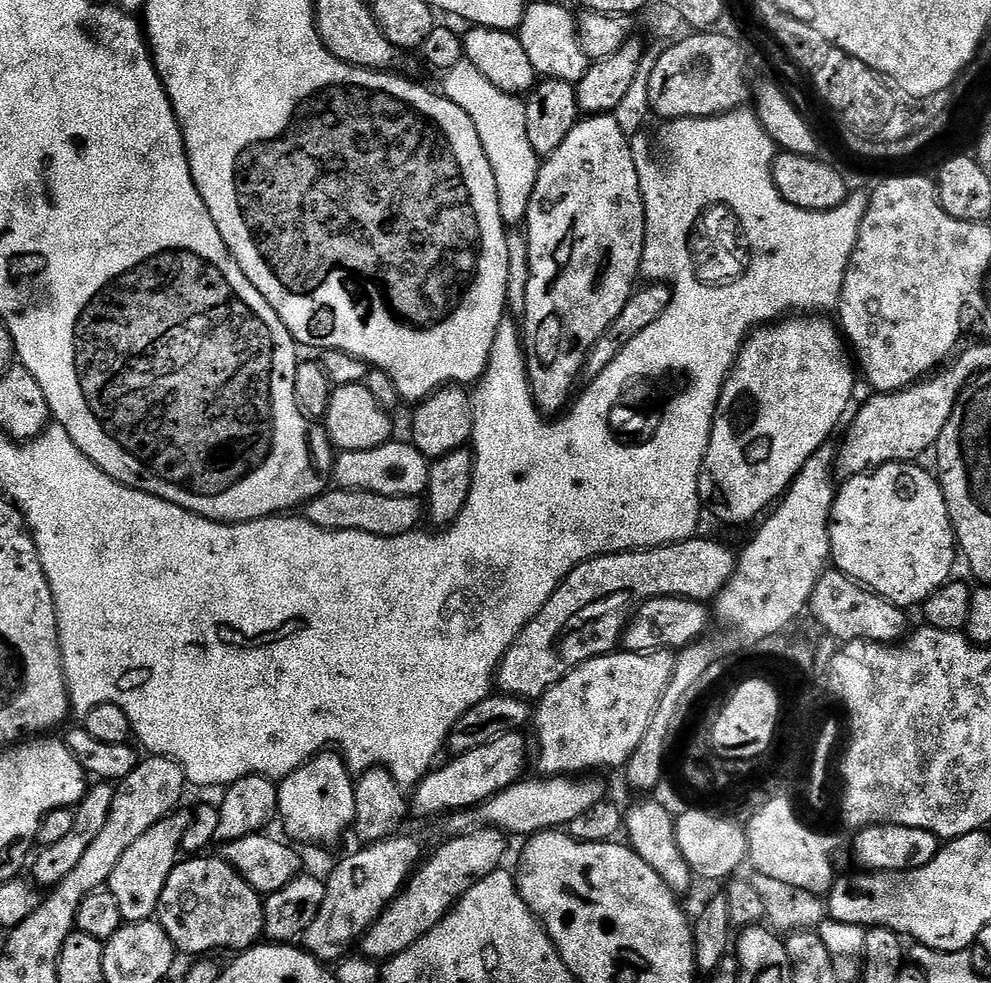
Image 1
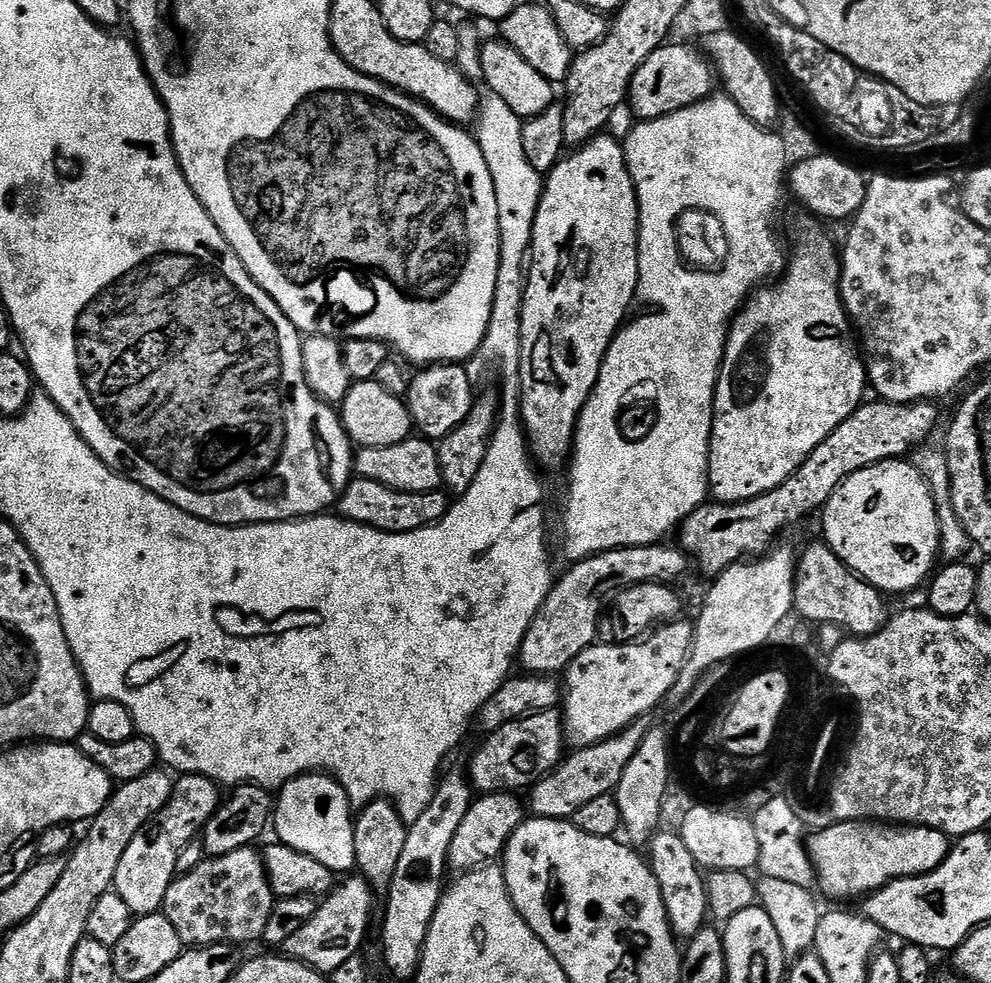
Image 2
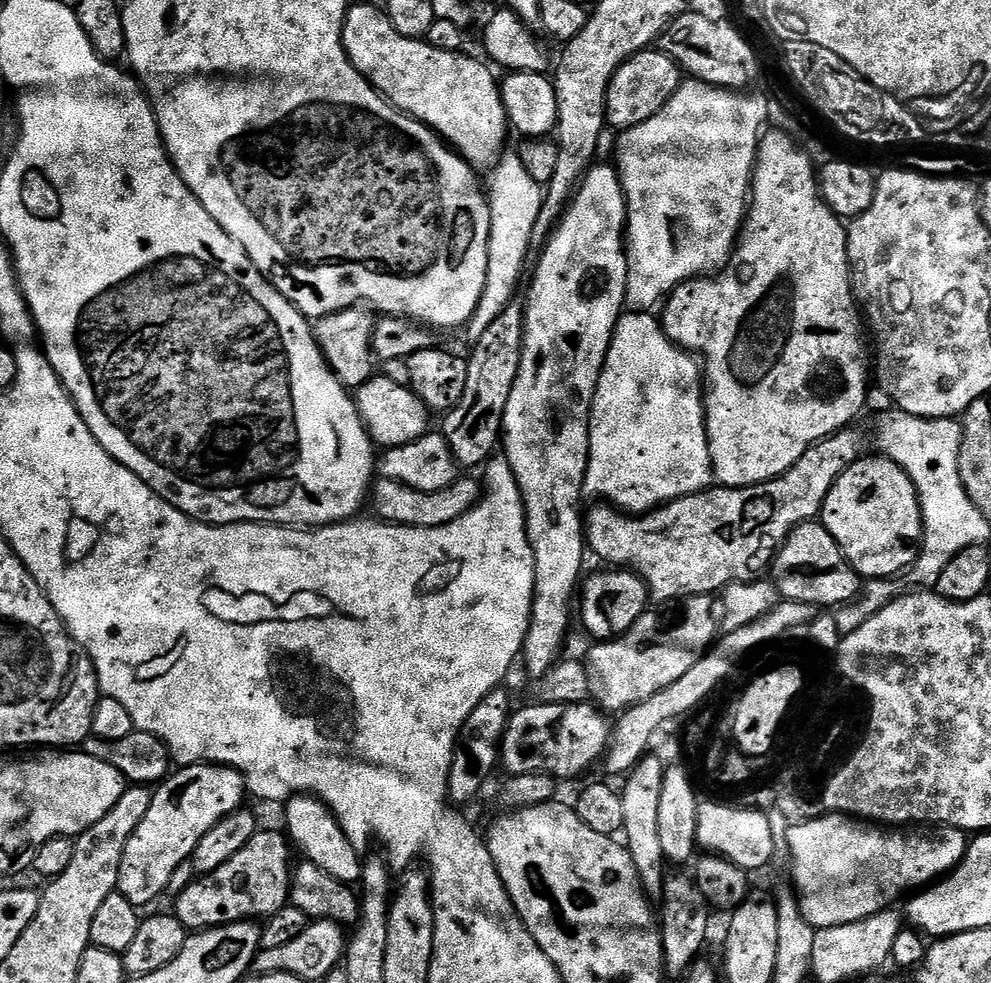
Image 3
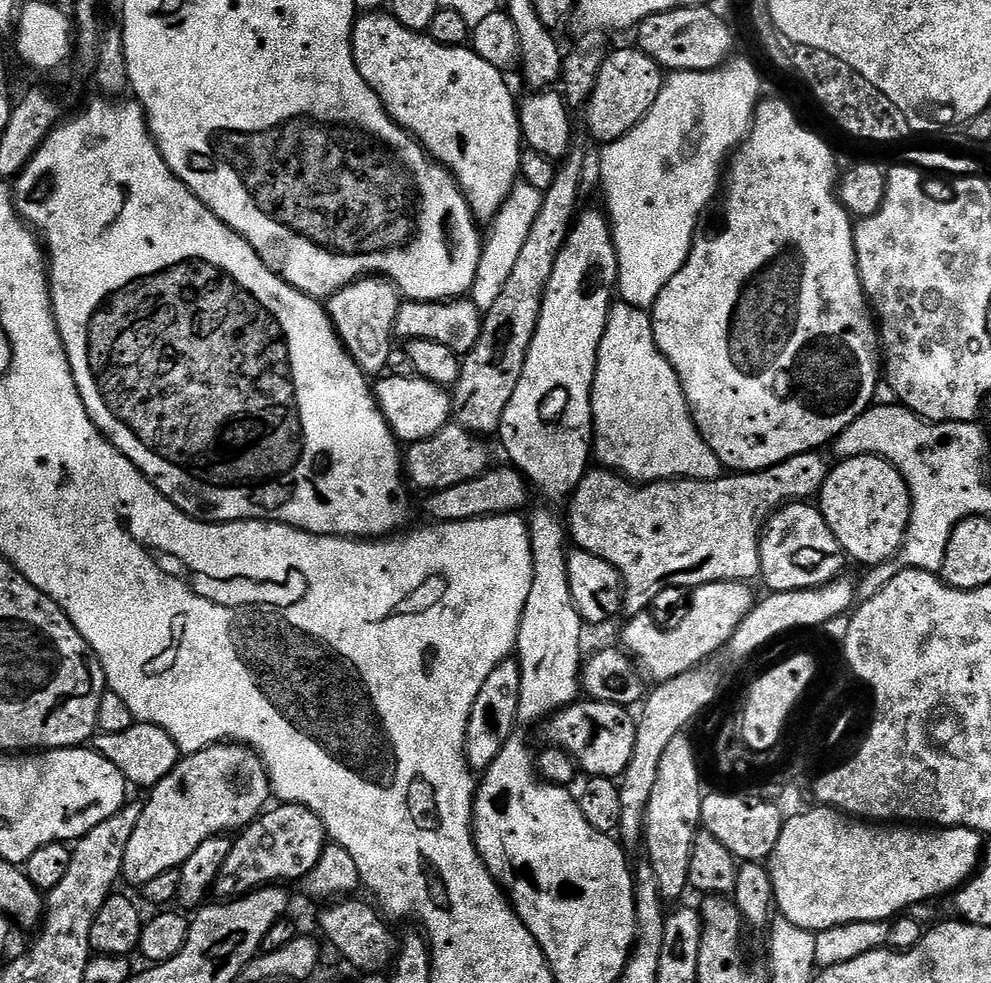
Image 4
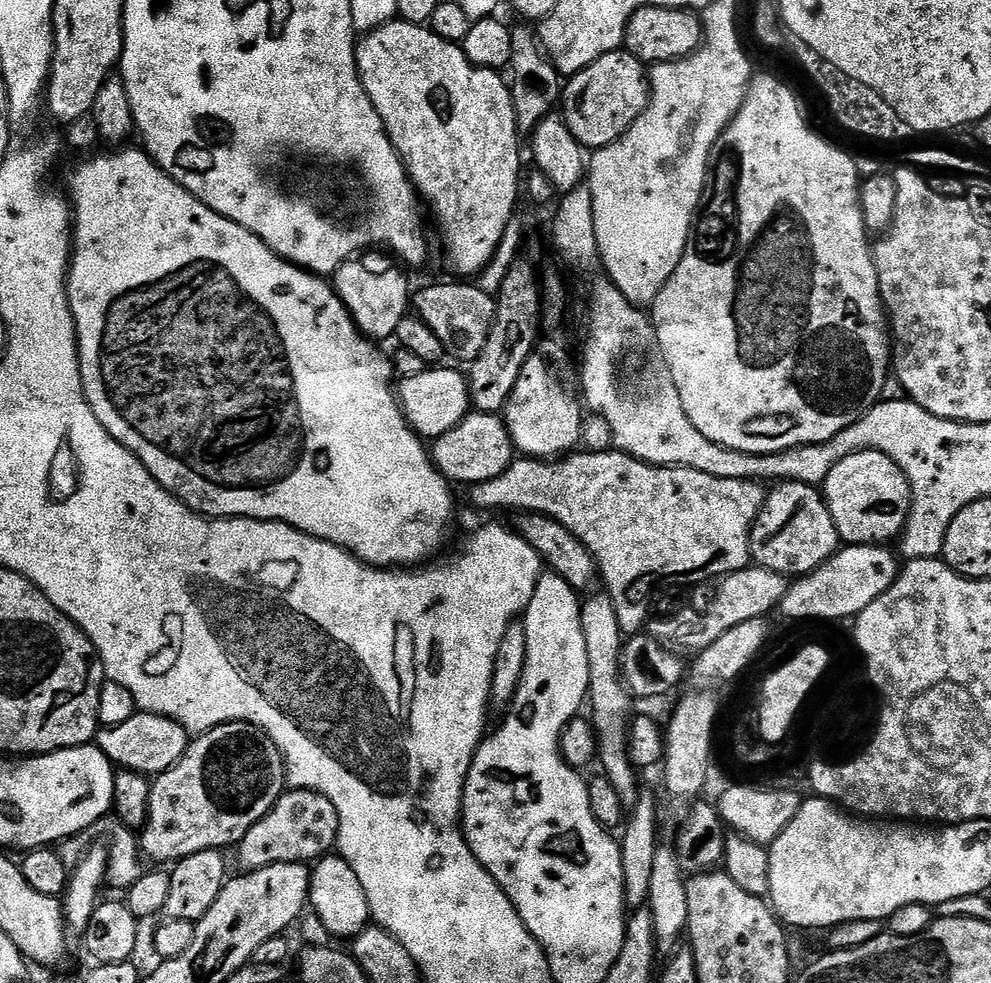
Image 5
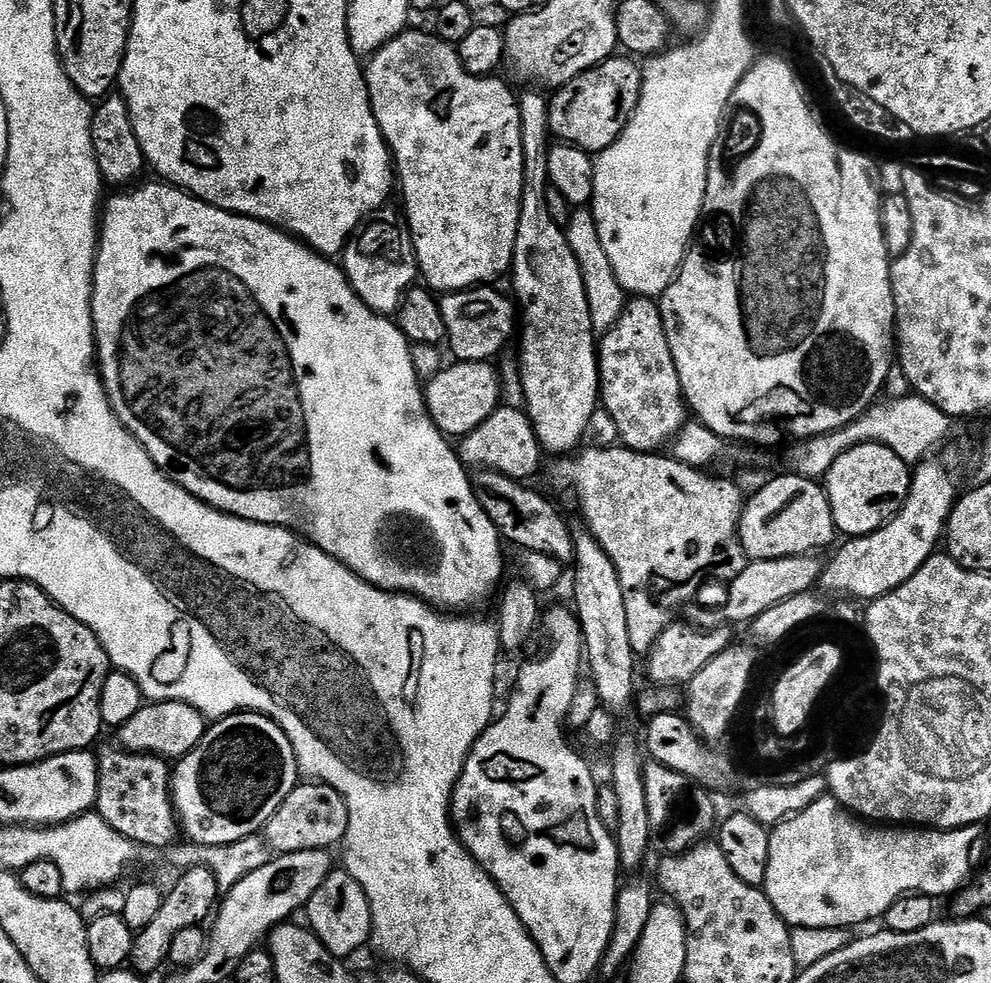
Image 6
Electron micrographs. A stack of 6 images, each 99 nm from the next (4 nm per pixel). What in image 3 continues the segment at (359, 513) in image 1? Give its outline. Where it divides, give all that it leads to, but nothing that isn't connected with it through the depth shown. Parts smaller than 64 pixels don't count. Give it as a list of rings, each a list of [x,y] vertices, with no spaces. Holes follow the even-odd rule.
[[[464,474],[457,478],[450,486],[433,492],[414,490],[414,486],[406,486],[402,482],[377,479],[370,489],[370,508],[385,524],[401,524],[411,528],[433,528],[446,526],[454,522],[454,518],[462,518],[473,506],[480,502],[482,495],[481,481],[471,480],[471,475]]]

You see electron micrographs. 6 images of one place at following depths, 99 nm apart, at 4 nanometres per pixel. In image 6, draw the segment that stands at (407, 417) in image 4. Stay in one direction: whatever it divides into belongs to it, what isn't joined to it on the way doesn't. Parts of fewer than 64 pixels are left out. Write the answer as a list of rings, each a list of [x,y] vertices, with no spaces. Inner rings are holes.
[[[483,360],[452,362],[435,378],[427,381],[424,401],[430,418],[445,436],[463,438],[470,434],[470,430],[482,426],[482,422],[486,422],[486,418],[490,418],[490,414],[494,414],[494,410],[501,407],[500,376],[491,368],[492,366]]]

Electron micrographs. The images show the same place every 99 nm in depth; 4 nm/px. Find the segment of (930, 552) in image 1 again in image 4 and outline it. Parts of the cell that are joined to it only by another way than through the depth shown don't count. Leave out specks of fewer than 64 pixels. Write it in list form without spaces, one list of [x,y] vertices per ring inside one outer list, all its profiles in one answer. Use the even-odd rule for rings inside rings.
[[[856,456],[853,460],[840,460],[837,465],[829,471],[820,491],[820,513],[826,518],[830,530],[834,530],[834,538],[838,538],[849,561],[857,560],[863,566],[884,564],[904,545],[904,535],[912,513],[912,498],[908,495],[906,482],[900,471],[880,456]]]

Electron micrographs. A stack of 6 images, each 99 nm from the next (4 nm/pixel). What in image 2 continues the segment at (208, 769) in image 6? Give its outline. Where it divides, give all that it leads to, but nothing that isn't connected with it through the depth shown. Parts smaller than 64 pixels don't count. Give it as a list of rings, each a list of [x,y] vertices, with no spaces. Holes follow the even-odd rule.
[[[184,774],[173,783],[170,798],[166,806],[160,809],[159,817],[153,819],[144,831],[139,832],[130,846],[126,846],[126,854],[122,854],[122,862],[118,862],[118,874],[114,874],[114,891],[120,895],[122,902],[126,902],[126,906],[130,906],[133,917],[149,916],[163,909],[166,890],[178,875],[178,854],[182,854],[184,847],[203,833],[204,823],[216,813],[221,803],[222,788],[215,780]]]

